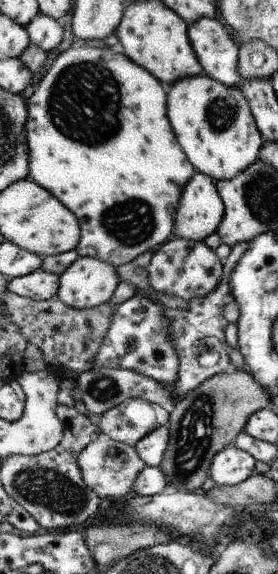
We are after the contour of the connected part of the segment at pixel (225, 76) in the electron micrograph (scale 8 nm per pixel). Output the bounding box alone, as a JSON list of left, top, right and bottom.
[190,18,241,88]

